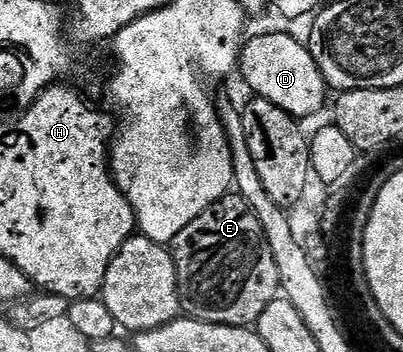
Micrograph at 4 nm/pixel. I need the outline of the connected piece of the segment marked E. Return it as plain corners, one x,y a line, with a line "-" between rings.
229,192
220,198
198,220
190,220
182,232
170,243
174,272
178,284
178,300
181,311
199,322
213,322
219,326
251,327
266,312
266,308
281,293
278,280
278,266
270,244
263,234
262,224
247,206
246,200
236,192

